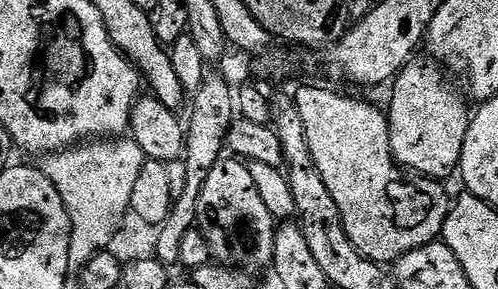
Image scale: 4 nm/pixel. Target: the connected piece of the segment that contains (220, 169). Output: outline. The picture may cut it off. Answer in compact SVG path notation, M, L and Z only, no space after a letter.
M221 159L214 167L214 171L210 171L210 175L206 178L206 187L202 187L202 196L198 198L196 208L196 228L200 230L210 247L212 261L228 265L231 269L253 271L252 269L265 268L267 270L274 255L277 224L276 218L270 215L266 202L262 200L262 195L258 195L258 187L250 176L247 164L239 159Z

